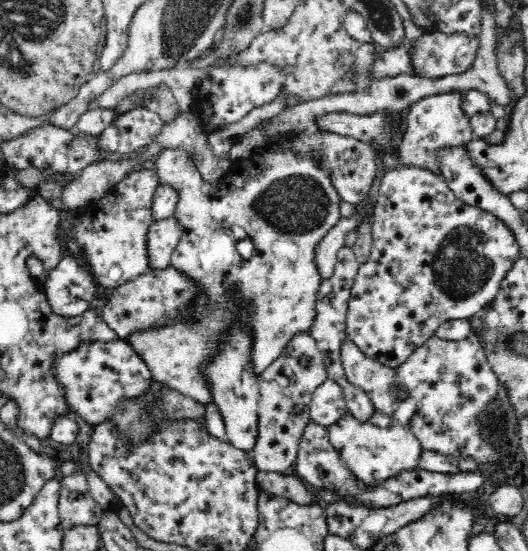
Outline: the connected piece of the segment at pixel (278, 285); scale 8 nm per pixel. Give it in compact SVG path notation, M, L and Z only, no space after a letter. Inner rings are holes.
M259 147L255 149L253 155L248 158L232 160L229 171L227 171L221 179L213 183L203 180L203 176L201 176L201 172L197 169L197 164L192 160L191 154L181 148L162 151L159 157L157 157L157 160L151 165L155 168L153 172L158 183L161 185L170 185L170 188L178 193L178 200L174 209L175 213L173 213L173 218L175 218L175 222L179 224L181 237L171 257L171 267L179 272L185 280L191 282L197 291L195 291L195 297L191 298L186 303L186 312L184 314L175 316L172 320L167 320L164 324L159 324L158 326L151 326L144 330L133 330L126 337L126 342L136 351L139 357L143 359L143 362L145 362L147 368L151 371L155 381L166 383L169 388L180 391L192 397L195 401L206 405L212 403L213 399L213 382L211 382L209 376L207 376L207 368L209 368L220 355L220 350L222 349L221 345L223 345L227 333L229 333L235 325L242 325L242 329L250 335L250 371L252 371L252 375L257 376L263 373L263 370L267 369L267 367L283 353L288 339L295 332L310 329L310 325L316 314L315 304L317 289L319 289L319 285L322 283L315 265L315 245L325 237L327 231L329 231L333 225L339 223L339 218L341 218L339 202L341 199L340 195L332 186L331 180L326 174L326 171L322 168L322 165L318 165L318 163L310 161L310 159L305 159L300 155L296 155L296 153L288 153L288 151L277 151L277 153L273 153L272 151L266 151L266 148ZM222 222L226 222L230 225L238 225L245 230L245 233L247 233L249 239L253 242L253 248L255 250L249 259L243 259L243 257L239 255L236 249L236 240L233 236L233 232L231 229L223 227L221 225Z

